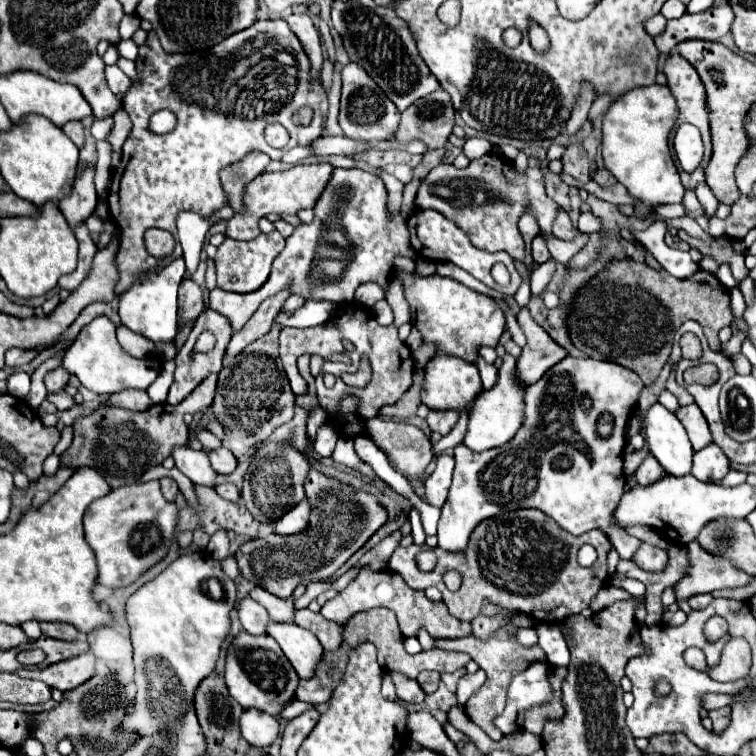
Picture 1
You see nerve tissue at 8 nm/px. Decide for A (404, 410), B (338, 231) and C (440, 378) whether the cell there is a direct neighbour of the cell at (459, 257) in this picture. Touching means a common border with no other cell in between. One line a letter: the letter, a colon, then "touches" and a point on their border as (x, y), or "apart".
A: apart
B: touches (408, 234)
C: apart

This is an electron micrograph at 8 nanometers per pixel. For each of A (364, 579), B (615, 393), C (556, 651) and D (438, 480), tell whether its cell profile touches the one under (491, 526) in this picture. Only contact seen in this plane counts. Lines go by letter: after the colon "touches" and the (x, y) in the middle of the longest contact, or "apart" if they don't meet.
A: touches (404, 580)
B: touches (530, 508)
C: touches (546, 622)
D: apart

